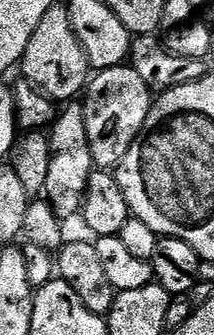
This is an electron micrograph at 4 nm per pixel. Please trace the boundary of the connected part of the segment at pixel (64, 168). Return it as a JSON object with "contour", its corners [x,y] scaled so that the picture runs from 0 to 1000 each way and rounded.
{"contour":[[[327,310],[308,331],[285,331],[243,385],[229,391],[243,490],[224,496],[224,549],[210,588],[271,636],[271,648],[322,657],[346,636],[388,624],[402,567],[449,516],[439,448],[421,439],[421,397],[402,379],[402,334],[379,313]]]}

